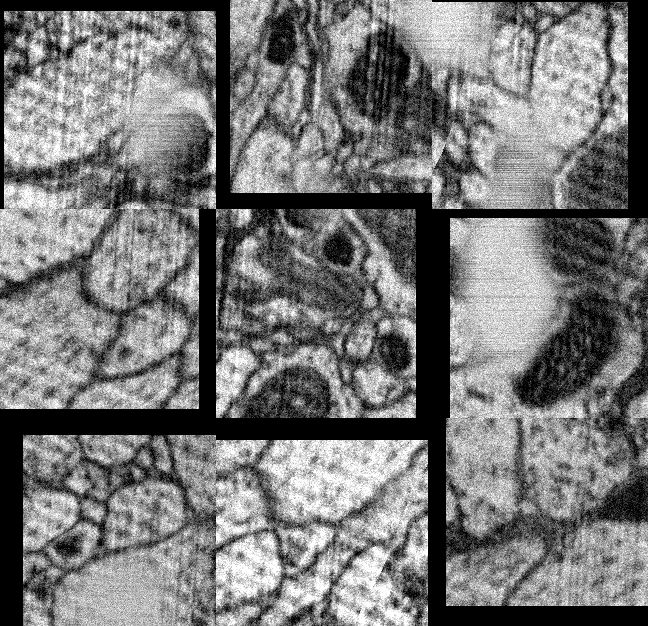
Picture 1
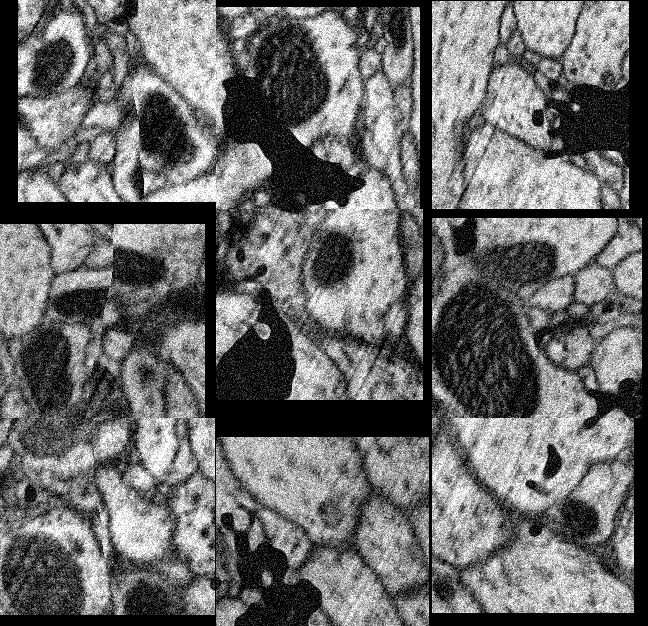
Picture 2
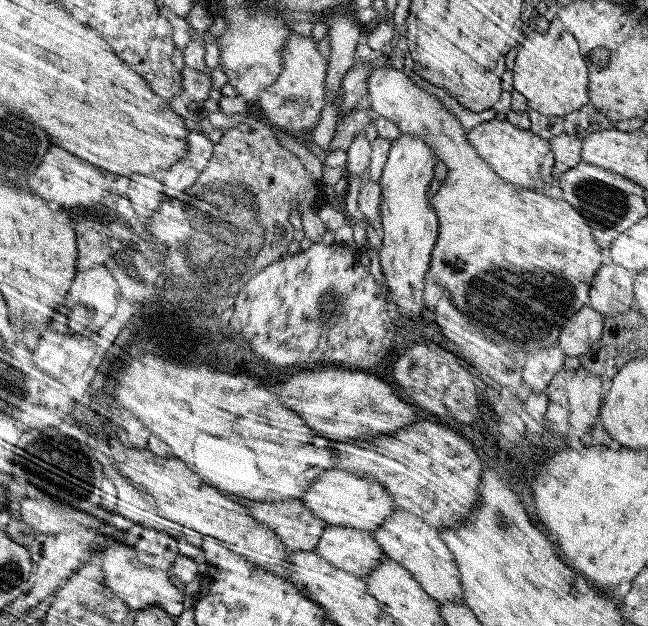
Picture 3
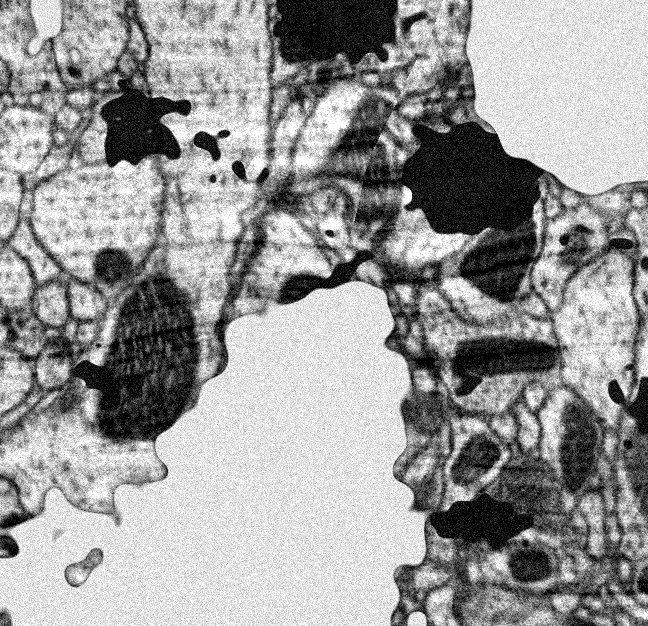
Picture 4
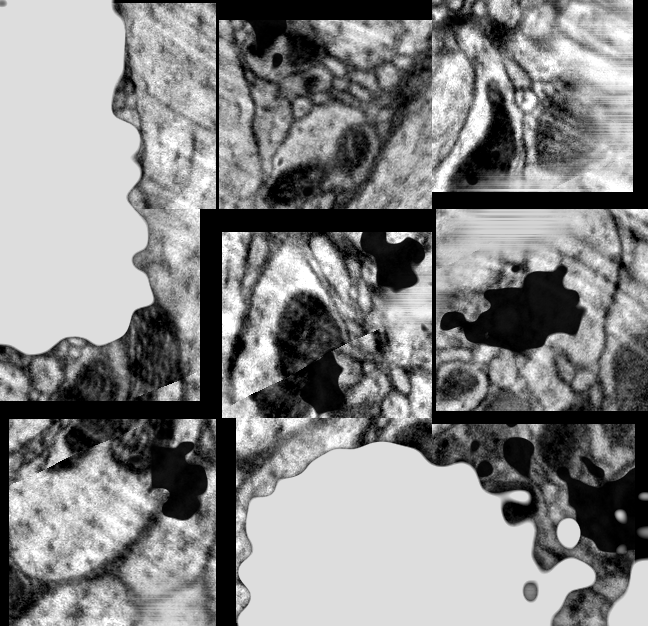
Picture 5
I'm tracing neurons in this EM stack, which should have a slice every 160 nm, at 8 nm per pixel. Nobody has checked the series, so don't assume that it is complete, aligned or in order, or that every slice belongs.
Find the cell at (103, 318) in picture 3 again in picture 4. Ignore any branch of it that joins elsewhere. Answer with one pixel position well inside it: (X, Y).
(574, 237)

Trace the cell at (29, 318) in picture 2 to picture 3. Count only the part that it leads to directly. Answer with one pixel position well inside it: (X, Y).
(30, 249)

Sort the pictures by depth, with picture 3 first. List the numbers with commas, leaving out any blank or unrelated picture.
3, 1, 2, 4, 5

